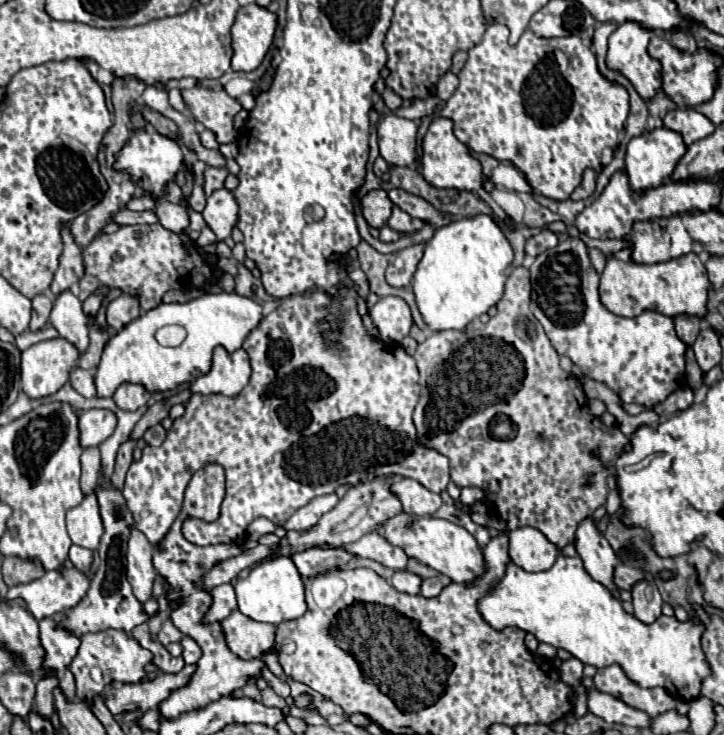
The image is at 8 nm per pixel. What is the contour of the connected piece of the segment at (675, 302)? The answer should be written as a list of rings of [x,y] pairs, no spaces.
[[[626,247],[608,259],[600,277],[600,299],[608,311],[620,317],[636,317],[646,309],[668,317],[690,315],[704,319],[708,315],[708,275],[696,253],[688,253],[664,263],[632,263],[632,249]]]

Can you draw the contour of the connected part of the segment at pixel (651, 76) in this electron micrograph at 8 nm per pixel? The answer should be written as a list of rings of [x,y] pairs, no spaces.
[[[628,21],[628,23],[620,23],[608,41],[608,67],[618,69],[624,77],[628,77],[632,81],[632,85],[636,87],[636,91],[640,93],[640,97],[644,97],[644,99],[650,99],[658,91],[662,91],[660,63],[648,55],[648,41],[652,39],[654,33],[656,31],[644,31],[644,27],[640,27],[640,23]]]

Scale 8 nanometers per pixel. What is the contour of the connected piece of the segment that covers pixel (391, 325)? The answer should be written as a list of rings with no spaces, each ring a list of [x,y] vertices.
[[[380,297],[370,309],[370,317],[380,331],[384,343],[400,343],[412,327],[410,307],[400,297]]]

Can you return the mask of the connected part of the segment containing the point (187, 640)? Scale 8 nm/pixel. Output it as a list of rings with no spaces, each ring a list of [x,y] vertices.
[[[182,637],[180,645],[182,645],[182,659],[184,659],[186,663],[196,663],[196,661],[200,659],[202,651],[200,651],[198,643],[196,643],[192,637]]]

